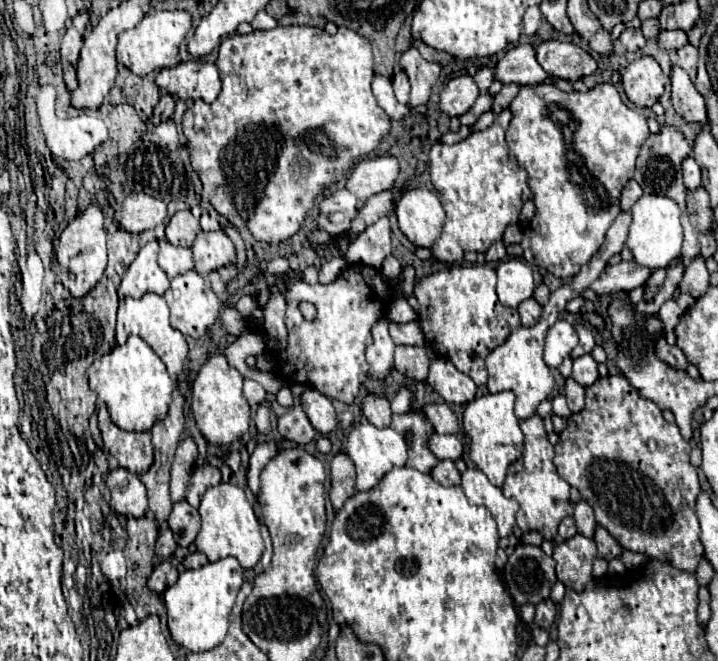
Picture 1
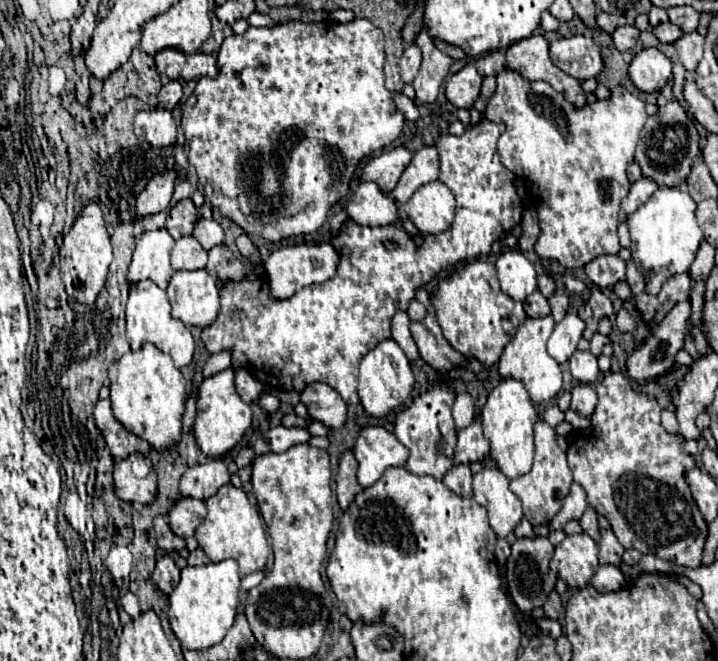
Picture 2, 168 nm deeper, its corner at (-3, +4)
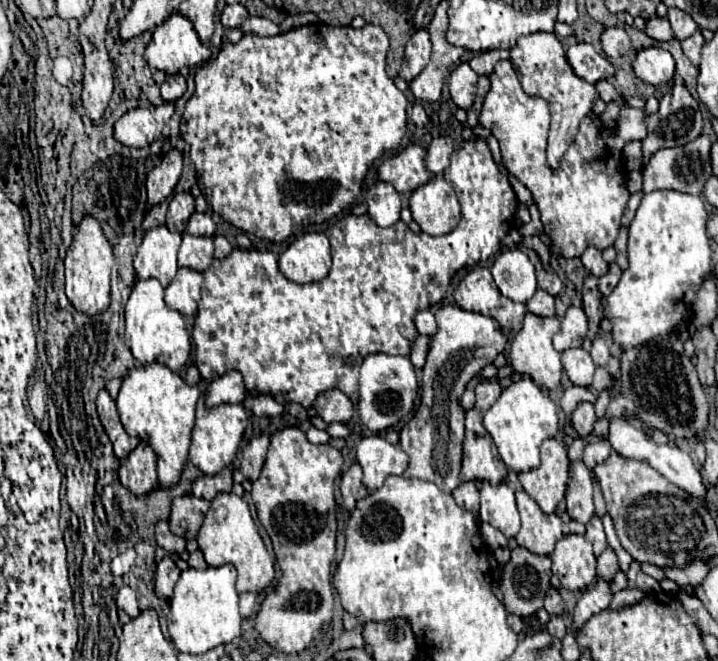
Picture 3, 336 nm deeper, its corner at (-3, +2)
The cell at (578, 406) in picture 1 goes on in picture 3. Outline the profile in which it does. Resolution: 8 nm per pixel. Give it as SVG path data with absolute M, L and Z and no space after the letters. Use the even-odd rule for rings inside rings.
M583 402L577 406L577 410L573 412L573 426L581 436L587 436L593 432L593 424L595 424L595 406L589 402Z

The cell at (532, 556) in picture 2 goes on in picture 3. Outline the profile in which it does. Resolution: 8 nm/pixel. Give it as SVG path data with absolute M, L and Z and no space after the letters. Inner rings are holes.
M515 548L511 552L511 560L503 566L503 574L501 574L501 592L503 592L505 610L519 618L527 618L535 614L539 608L543 608L543 598L545 592L549 590L549 578L551 578L549 556L537 556L525 548Z

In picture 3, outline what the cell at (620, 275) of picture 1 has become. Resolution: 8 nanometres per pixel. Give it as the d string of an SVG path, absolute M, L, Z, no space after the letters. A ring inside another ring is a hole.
M593 246L581 254L581 262L587 268L587 272L591 272L593 276L601 276L607 272L607 262L601 258L601 250Z

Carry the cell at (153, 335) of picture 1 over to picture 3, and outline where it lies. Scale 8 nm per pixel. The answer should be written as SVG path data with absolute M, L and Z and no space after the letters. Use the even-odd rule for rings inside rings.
M157 278L135 282L125 304L125 342L141 364L159 362L171 370L179 370L187 364L191 354L191 336L185 328L183 316L177 310L167 308L163 300L163 286Z

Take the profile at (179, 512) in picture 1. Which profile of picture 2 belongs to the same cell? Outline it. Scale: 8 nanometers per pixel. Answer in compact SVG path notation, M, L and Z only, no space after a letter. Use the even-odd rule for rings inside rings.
M179 498L175 502L175 506L169 510L167 520L171 530L179 536L179 538L189 538L195 534L197 526L203 524L207 514L205 502L203 500L195 500L195 498Z

